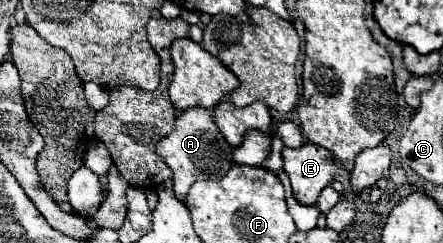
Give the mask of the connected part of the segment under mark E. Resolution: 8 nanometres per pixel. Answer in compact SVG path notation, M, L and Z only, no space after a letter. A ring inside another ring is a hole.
M307 143L299 149L283 149L283 171L293 185L293 197L301 205L315 205L321 189L333 183L337 165L333 155L319 145Z

